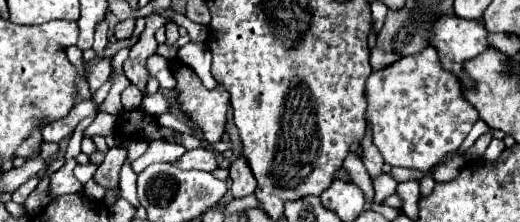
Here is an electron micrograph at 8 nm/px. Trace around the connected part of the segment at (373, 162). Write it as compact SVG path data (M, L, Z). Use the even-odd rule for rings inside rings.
M366 130L366 136L362 140L362 162L364 162L364 166L366 166L372 180L382 174L384 160L382 160L382 154L378 152L378 148L374 146L372 138L370 138L370 130Z

